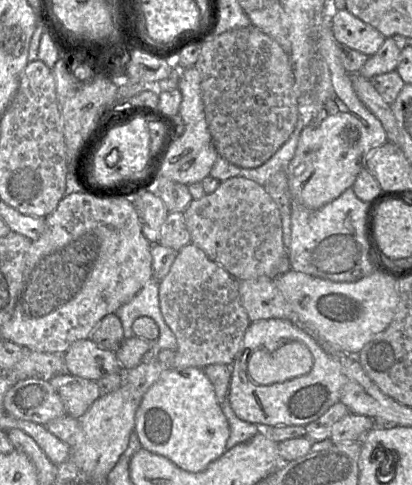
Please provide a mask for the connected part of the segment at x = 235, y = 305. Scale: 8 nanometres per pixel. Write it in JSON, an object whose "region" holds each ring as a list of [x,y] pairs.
{"region":[[[192,242],[178,251],[168,274],[159,281],[160,310],[177,339],[175,357],[171,364],[153,360],[124,371],[123,384],[128,386],[134,398],[140,399],[141,403],[146,392],[166,369],[233,364],[251,324],[241,303],[238,281]]]}

